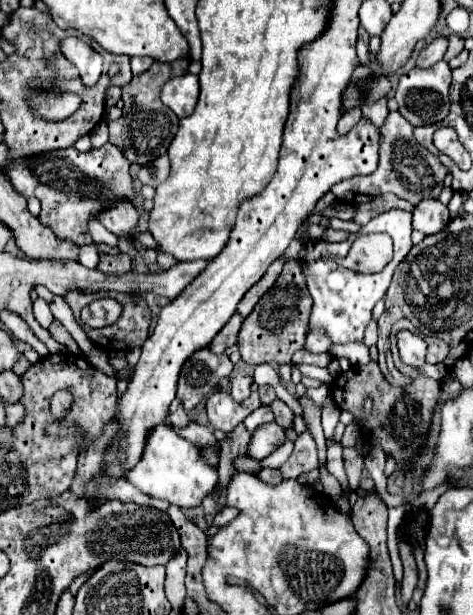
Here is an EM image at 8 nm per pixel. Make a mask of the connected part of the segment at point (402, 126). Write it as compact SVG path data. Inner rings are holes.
M392 111L386 119L386 123L380 127L380 163L378 169L370 175L362 177L352 177L346 181L340 181L332 187L332 193L336 199L346 201L356 205L358 201L366 201L370 197L382 195L392 191L400 199L410 201L416 205L422 199L438 199L440 191L444 189L444 177L446 177L446 167L422 145L418 145L412 137L412 125L398 113Z

